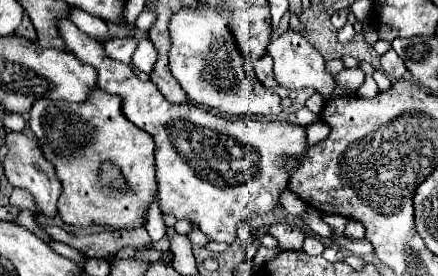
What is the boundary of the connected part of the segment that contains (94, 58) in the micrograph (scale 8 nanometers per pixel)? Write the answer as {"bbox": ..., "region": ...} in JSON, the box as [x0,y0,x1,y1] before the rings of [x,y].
{"bbox":[57,18,307,244],"region":[[[69,18],[57,20],[57,32],[65,42],[67,50],[73,52],[81,62],[97,68],[97,86],[109,94],[119,94],[123,98],[123,114],[141,130],[149,132],[155,140],[155,164],[157,164],[157,186],[159,186],[159,204],[161,212],[173,214],[175,218],[189,216],[195,220],[197,228],[203,230],[211,240],[231,244],[237,236],[237,226],[241,220],[251,218],[253,214],[271,212],[279,206],[279,194],[287,186],[289,174],[283,168],[287,156],[303,156],[307,152],[307,128],[295,126],[289,122],[255,122],[255,120],[225,120],[213,116],[209,110],[203,110],[195,104],[171,104],[159,92],[157,84],[151,80],[141,82],[129,68],[129,64],[109,58],[103,50],[103,44],[89,38],[81,32]]]}

